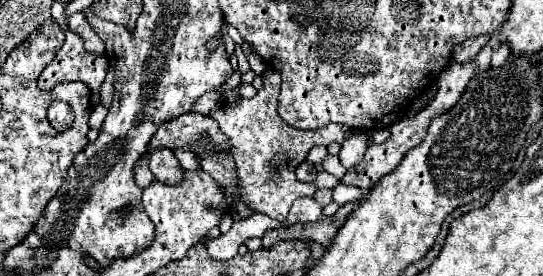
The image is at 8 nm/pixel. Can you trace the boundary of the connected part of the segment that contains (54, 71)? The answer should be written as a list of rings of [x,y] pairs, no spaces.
[[[71,30],[65,32],[65,42],[55,60],[43,70],[39,88],[53,88],[55,84],[81,80],[93,92],[99,92],[109,70],[107,58],[85,50],[83,41]]]

